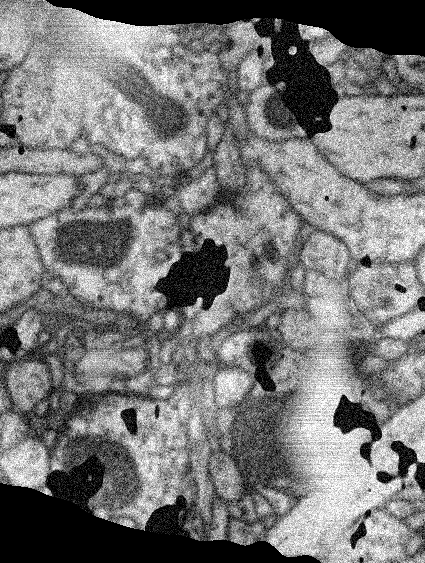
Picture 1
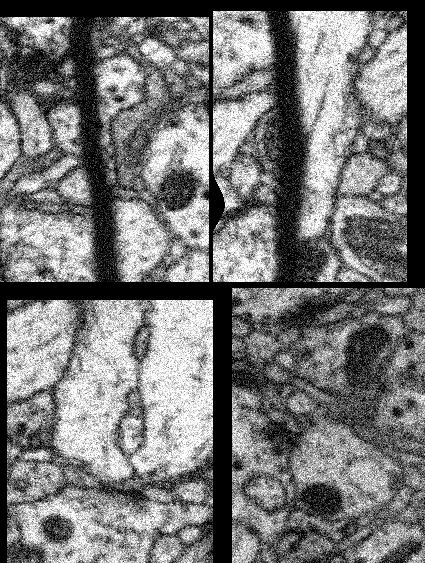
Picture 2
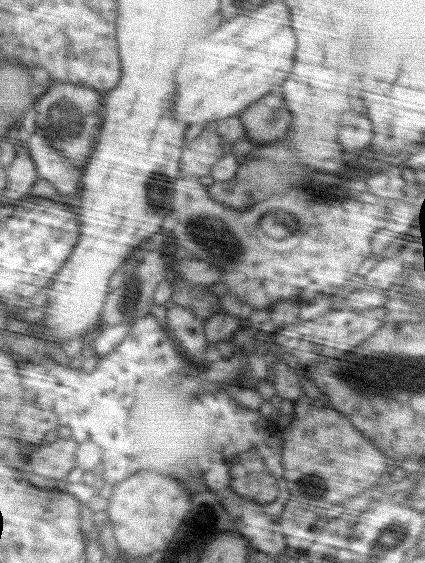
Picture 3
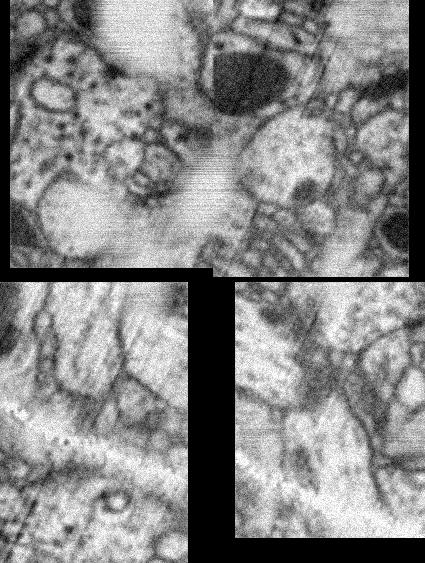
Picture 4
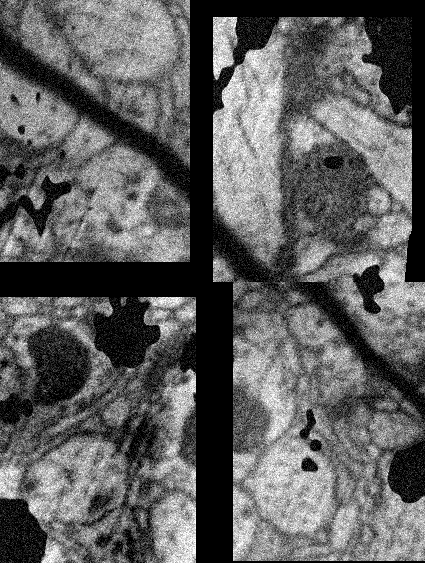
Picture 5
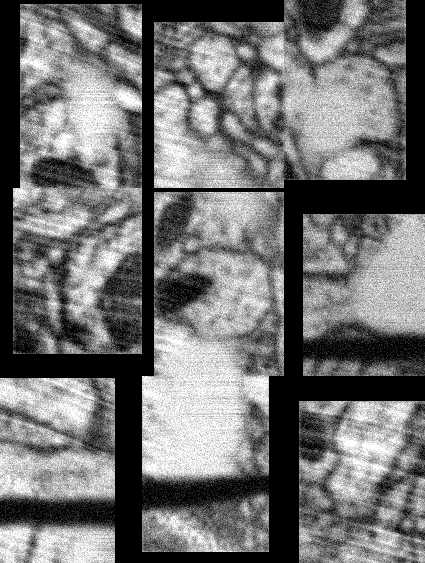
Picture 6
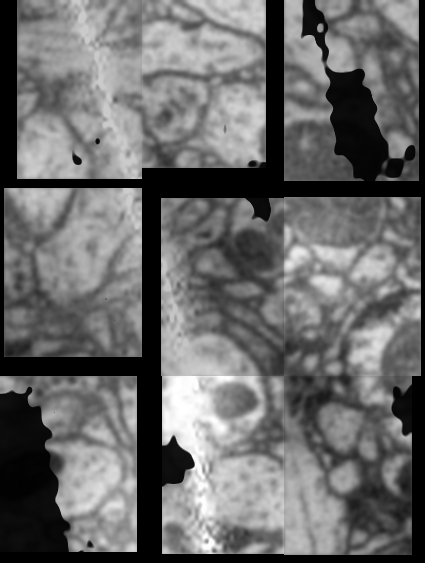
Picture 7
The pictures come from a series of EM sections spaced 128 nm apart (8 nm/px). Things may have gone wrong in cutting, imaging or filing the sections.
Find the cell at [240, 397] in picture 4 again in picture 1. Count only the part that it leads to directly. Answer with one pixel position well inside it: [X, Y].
[298, 330]

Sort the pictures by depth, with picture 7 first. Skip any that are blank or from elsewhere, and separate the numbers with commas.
7, 6, 1, 5, 2, 3, 4

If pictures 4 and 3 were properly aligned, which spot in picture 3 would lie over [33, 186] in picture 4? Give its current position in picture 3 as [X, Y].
[180, 486]

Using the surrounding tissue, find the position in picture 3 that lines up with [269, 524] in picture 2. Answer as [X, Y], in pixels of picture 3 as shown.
[268, 516]

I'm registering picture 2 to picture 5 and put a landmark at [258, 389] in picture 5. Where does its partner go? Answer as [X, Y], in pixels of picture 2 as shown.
[173, 145]

